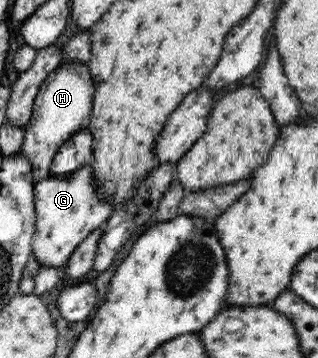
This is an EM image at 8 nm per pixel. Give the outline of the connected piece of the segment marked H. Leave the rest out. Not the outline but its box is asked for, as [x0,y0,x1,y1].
[20,62,95,184]

